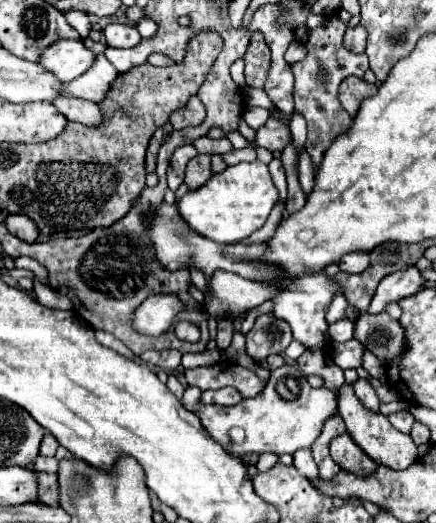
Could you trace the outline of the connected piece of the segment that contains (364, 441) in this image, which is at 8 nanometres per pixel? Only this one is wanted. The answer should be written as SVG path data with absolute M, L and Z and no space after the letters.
M344 383L340 387L340 415L344 413L344 423L352 439L378 463L386 465L388 469L406 469L418 459L418 449L416 443L412 441L410 435L400 433L390 425L390 421L382 413L370 413L368 409L362 409L362 403L354 395L352 385Z

